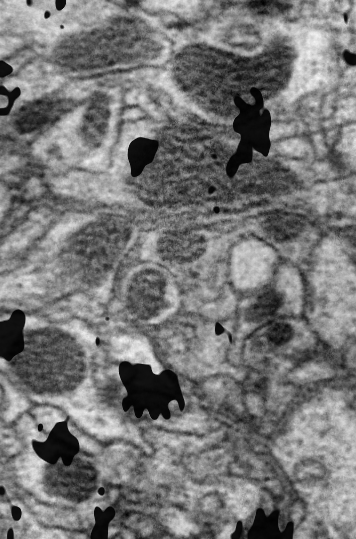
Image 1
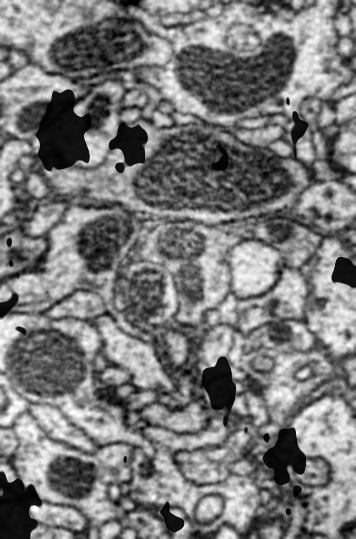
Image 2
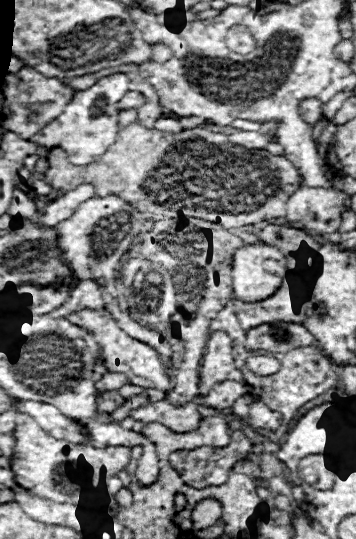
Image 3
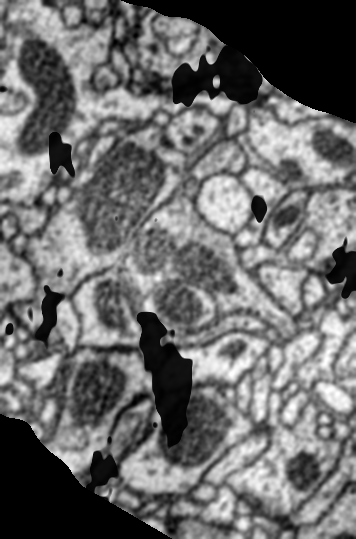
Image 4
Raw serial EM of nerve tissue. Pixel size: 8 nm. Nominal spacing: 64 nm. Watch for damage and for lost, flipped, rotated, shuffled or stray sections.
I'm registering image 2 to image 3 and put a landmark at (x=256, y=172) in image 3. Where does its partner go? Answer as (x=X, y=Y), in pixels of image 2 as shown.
(x=256, y=172)

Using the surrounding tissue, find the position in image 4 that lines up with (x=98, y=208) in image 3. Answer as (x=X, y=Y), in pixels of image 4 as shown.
(x=84, y=307)

